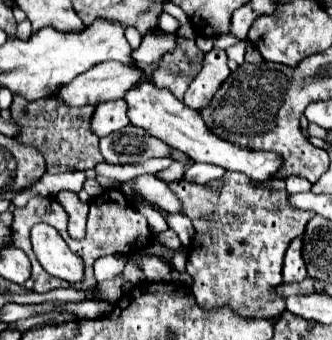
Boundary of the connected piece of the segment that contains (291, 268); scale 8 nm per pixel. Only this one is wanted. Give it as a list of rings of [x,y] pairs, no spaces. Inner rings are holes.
[[[296,238],[290,242],[284,258],[284,268],[282,268],[282,284],[292,284],[292,282],[302,282],[306,278],[306,264],[302,260],[302,240]]]

